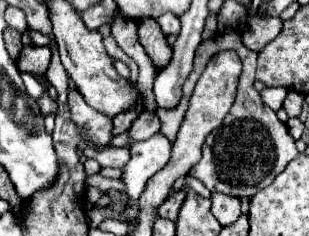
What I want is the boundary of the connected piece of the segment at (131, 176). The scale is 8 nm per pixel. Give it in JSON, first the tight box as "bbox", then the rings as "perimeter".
{"bbox":[120,133,172,203],"perimeter":[[[156,133],[150,139],[136,141],[130,147],[130,159],[122,167],[120,181],[124,183],[124,195],[128,203],[138,203],[140,193],[146,189],[146,183],[160,171],[170,159],[172,143],[162,135]]]}

